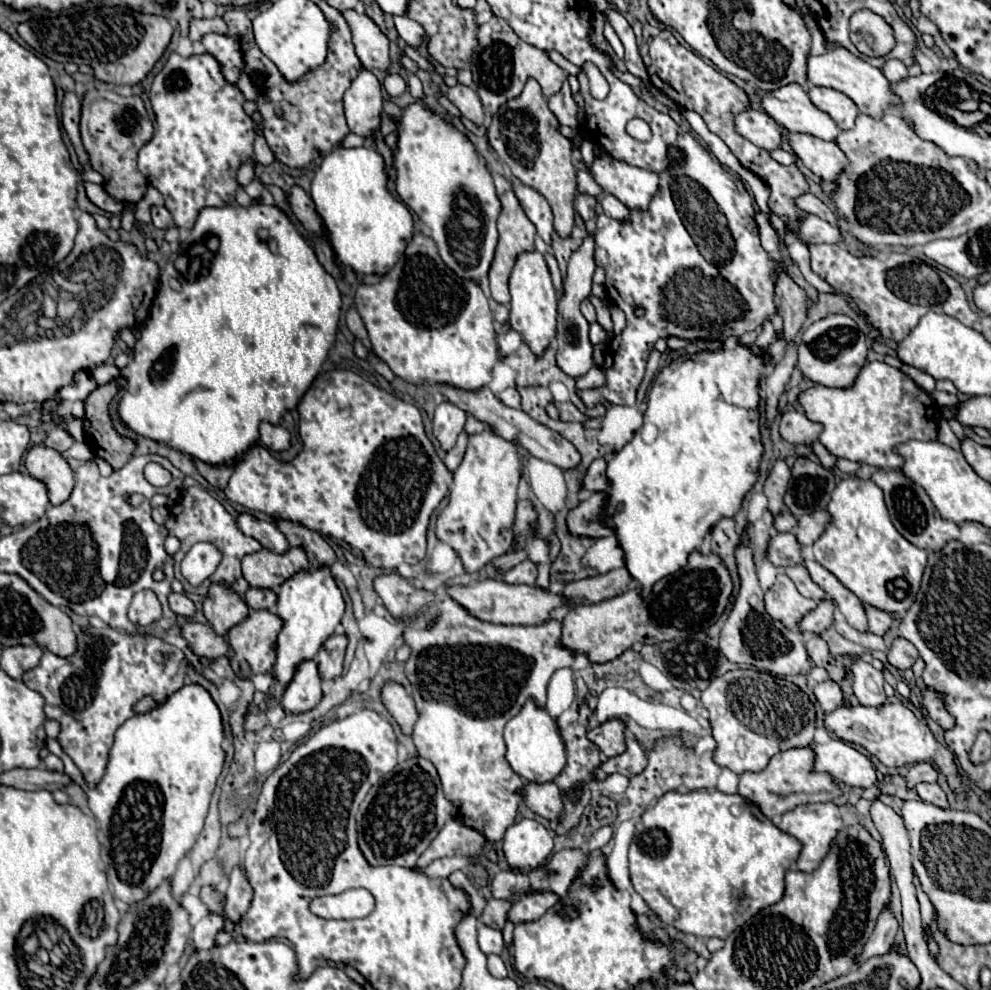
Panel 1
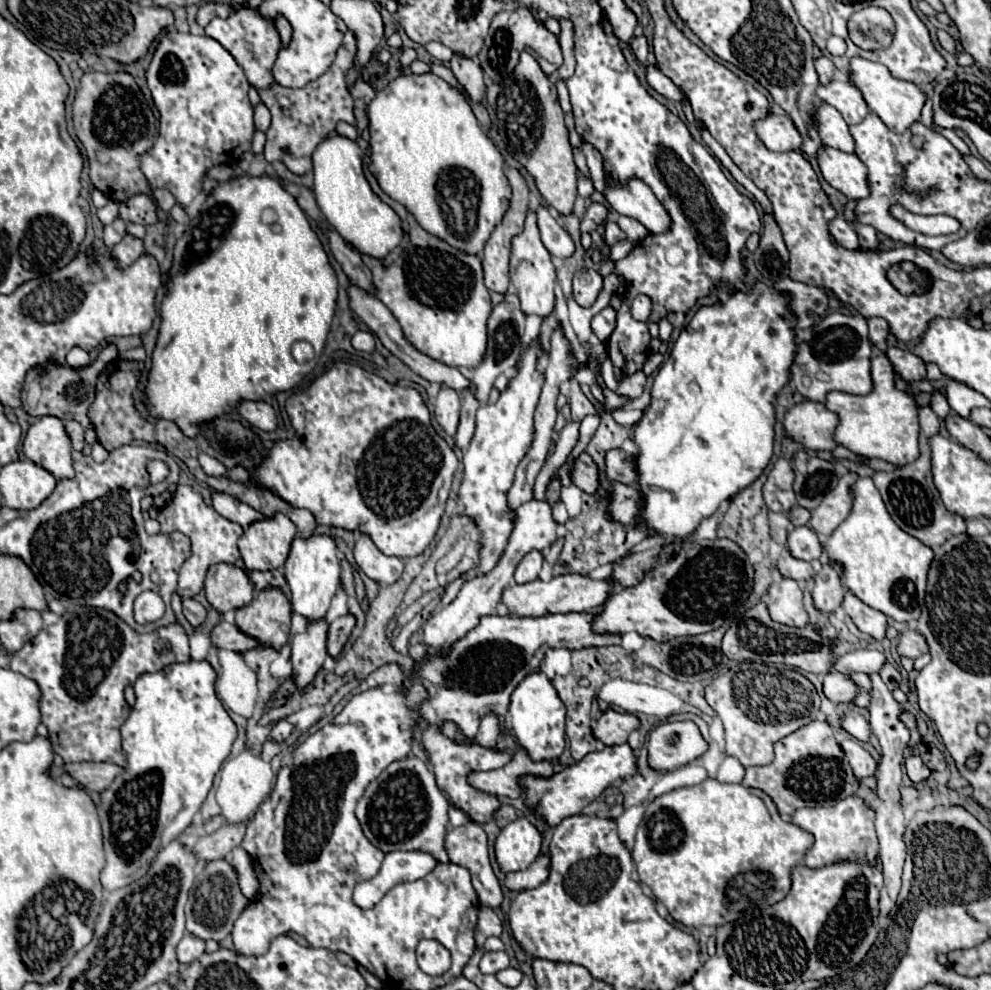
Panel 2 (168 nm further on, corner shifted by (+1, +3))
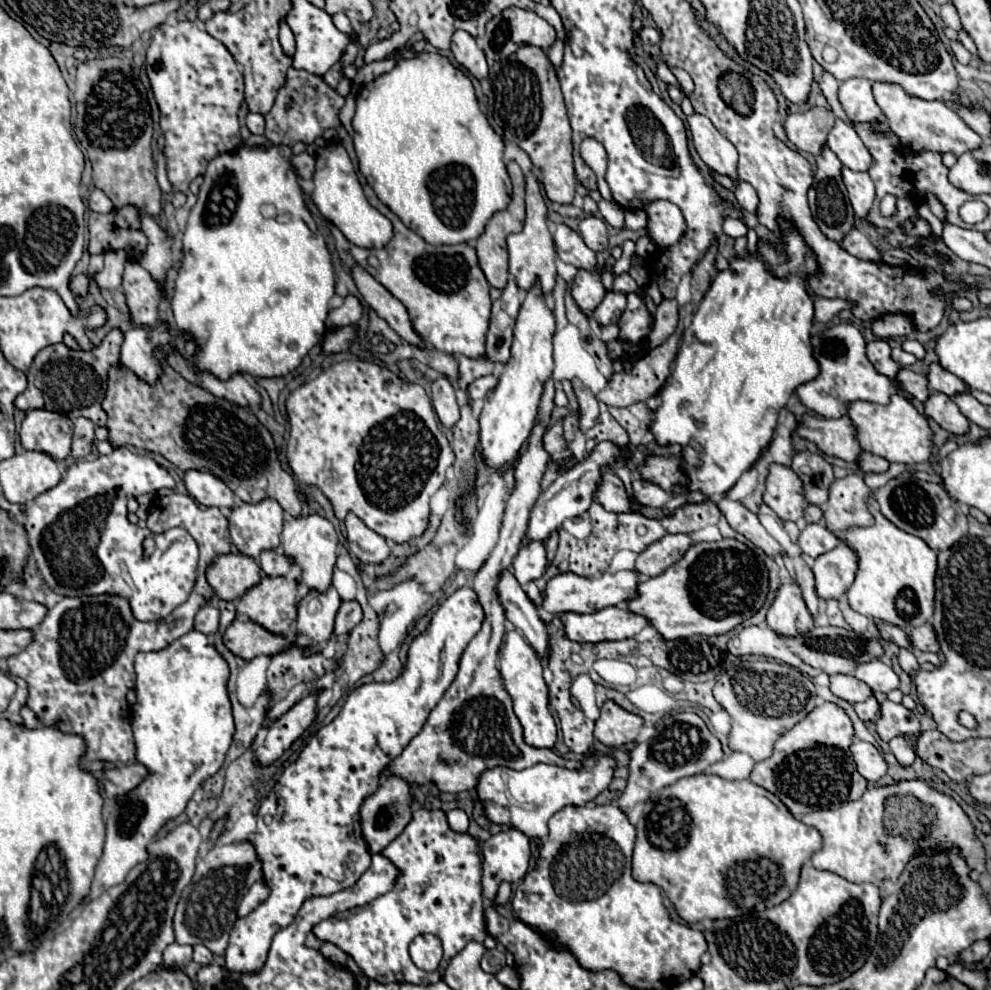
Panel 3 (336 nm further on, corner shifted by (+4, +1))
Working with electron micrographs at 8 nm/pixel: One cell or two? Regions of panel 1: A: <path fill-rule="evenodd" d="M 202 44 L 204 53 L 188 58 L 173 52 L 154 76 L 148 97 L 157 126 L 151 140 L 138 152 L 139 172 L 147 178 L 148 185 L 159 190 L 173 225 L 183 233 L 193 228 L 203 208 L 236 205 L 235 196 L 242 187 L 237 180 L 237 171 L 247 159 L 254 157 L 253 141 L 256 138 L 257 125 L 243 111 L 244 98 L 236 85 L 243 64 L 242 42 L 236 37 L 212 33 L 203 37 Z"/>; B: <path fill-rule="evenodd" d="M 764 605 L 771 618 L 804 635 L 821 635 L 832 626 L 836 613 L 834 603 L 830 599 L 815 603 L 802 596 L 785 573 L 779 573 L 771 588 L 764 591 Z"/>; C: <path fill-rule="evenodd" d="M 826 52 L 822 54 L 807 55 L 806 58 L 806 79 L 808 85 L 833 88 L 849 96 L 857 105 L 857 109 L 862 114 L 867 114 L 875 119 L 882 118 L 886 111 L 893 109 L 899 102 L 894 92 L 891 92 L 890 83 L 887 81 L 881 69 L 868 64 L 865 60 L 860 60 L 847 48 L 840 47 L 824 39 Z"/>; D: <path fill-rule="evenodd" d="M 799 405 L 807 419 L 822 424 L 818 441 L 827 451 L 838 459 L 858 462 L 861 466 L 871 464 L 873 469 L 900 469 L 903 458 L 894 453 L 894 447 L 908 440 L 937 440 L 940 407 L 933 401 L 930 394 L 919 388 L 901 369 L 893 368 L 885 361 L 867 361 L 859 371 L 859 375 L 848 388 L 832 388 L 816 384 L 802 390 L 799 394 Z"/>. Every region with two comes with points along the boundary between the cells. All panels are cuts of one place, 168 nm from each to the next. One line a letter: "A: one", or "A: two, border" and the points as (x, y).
A: two, border (204, 53), (208, 53), (218, 63), (223, 77), (229, 83), (235, 85)
B: two, border (818, 603), (796, 624), (797, 629)
C: one
D: one

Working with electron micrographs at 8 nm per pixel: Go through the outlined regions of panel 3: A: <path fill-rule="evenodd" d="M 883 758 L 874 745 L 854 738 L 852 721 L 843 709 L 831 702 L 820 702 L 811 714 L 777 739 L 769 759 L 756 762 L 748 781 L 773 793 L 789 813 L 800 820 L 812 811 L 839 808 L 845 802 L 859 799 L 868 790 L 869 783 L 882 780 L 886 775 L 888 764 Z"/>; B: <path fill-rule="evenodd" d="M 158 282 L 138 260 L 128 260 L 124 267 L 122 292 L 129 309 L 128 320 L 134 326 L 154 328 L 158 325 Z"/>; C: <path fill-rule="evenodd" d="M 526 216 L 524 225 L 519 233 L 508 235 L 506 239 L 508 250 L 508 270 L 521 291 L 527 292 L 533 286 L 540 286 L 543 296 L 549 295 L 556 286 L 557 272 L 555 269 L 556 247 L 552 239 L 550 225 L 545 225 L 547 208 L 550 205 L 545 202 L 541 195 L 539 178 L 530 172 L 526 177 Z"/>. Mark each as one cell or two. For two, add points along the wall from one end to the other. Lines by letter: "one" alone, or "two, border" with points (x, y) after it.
A: two, border (854, 738), (849, 747), (850, 753), (856, 770), (869, 782)
B: one
C: one

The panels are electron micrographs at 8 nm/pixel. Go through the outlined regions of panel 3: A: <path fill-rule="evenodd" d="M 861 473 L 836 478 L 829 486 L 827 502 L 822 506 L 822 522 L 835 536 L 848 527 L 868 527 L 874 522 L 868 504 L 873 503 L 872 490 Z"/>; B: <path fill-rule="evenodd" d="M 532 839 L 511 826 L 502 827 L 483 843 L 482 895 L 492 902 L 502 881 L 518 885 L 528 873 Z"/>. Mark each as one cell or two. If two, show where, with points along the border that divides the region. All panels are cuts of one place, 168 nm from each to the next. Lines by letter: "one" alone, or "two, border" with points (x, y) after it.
A: one
B: one

